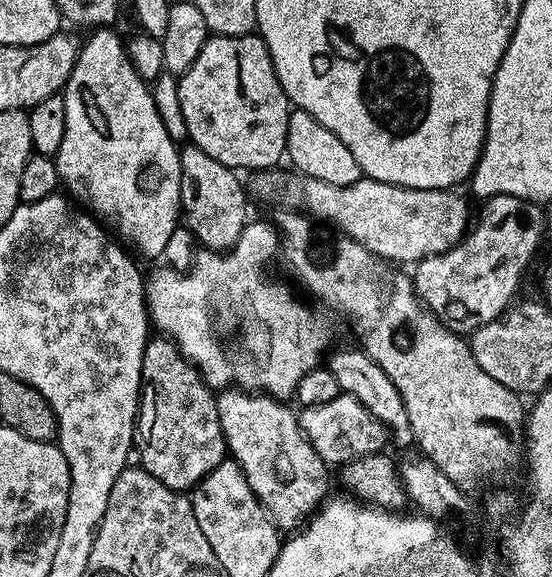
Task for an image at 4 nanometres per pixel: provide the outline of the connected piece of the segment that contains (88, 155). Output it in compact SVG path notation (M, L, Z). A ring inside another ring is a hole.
M96 28L89 34L92 35L88 39L83 39L72 75L62 91L66 104L66 136L62 136L62 148L54 155L60 181L63 189L81 198L101 223L116 229L115 237L121 243L129 242L138 253L159 259L167 240L178 227L176 217L178 220L182 214L180 151L163 127L149 83L140 78L128 59L125 39L120 39L112 28Z

